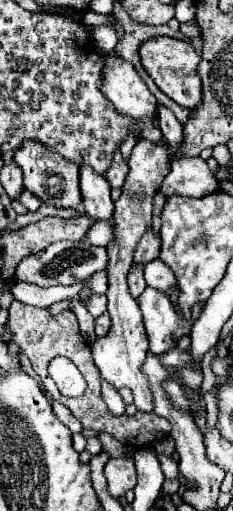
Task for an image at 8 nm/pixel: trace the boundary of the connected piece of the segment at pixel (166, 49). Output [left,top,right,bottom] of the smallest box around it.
[141,37,201,109]

